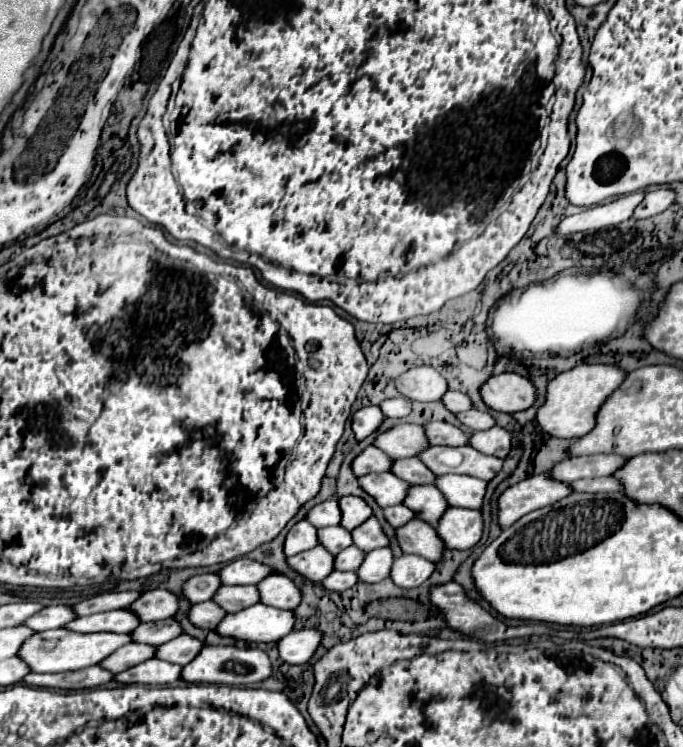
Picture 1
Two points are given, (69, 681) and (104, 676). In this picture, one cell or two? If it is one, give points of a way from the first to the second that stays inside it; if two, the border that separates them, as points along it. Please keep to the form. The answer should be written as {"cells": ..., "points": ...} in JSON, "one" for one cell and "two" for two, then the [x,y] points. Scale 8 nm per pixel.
{"cells":"one","points":[[95,679]]}

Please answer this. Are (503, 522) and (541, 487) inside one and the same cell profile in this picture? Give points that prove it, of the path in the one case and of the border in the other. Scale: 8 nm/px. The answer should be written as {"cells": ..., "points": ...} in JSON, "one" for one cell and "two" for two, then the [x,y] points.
{"cells":"one","points":[[521,511]]}

